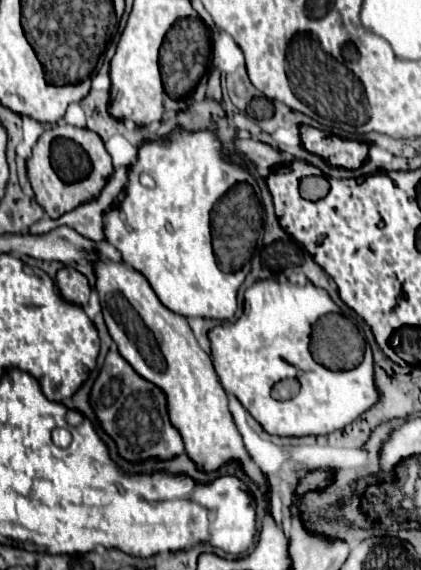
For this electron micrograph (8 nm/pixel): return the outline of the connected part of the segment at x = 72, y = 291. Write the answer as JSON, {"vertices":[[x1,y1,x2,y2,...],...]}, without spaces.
{"vertices":[[61,267,61,269,57,271,55,283,57,283,59,295,61,295,65,301,75,303,75,305,79,305,79,307,85,307,85,305,87,305,87,301,89,301,89,283,87,283,87,279,85,279,79,271]]}

